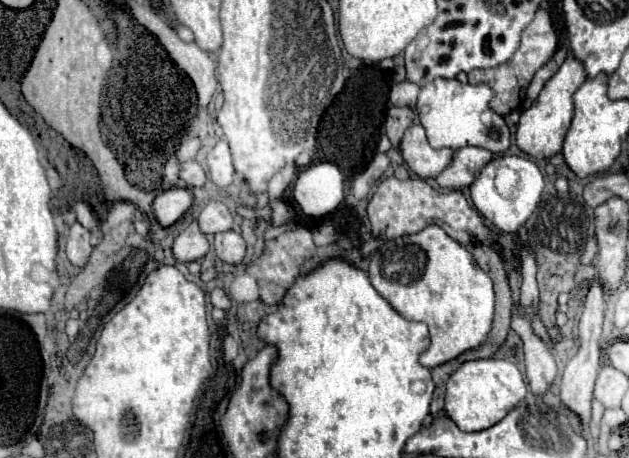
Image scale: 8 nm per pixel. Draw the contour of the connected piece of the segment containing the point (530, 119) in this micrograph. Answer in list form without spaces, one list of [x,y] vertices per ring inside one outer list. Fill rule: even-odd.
[[[568,55],[568,59],[558,69],[558,73],[544,85],[544,89],[538,95],[538,99],[534,101],[534,105],[520,115],[516,145],[522,153],[526,153],[534,159],[550,159],[562,151],[562,141],[564,141],[564,135],[572,121],[572,109],[574,109],[572,95],[584,81],[586,81],[584,69],[580,69],[580,63],[576,59],[572,59],[572,55]]]

